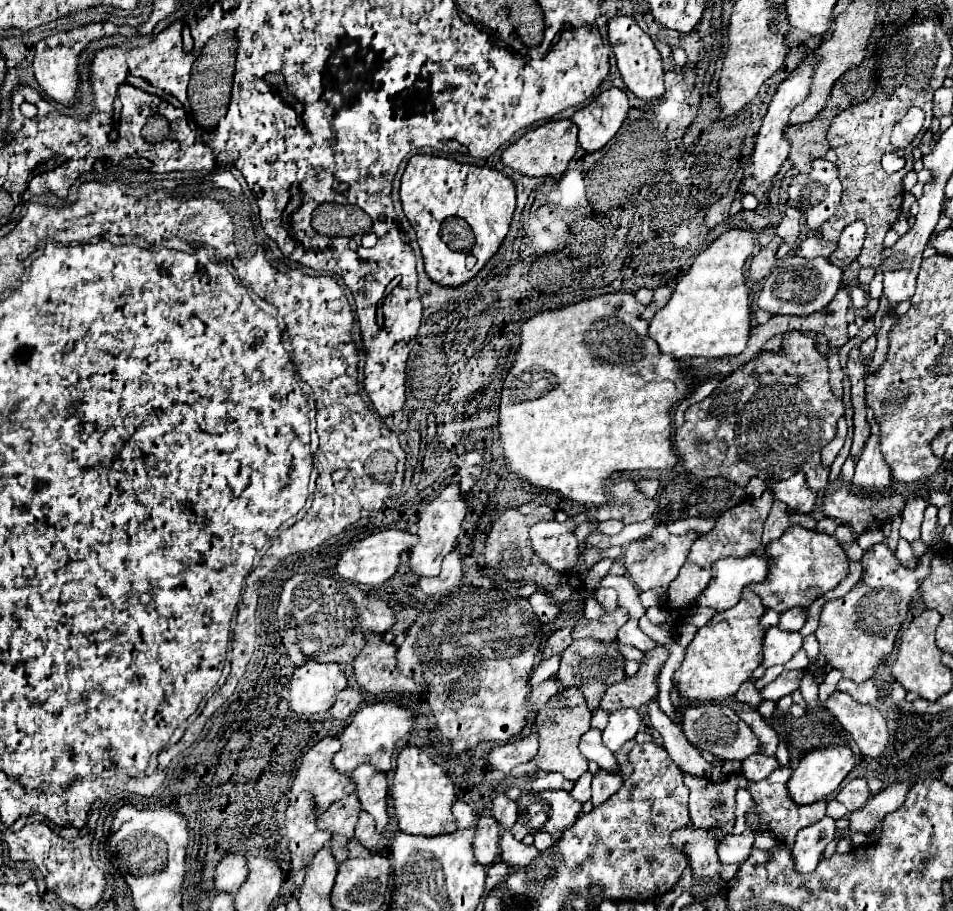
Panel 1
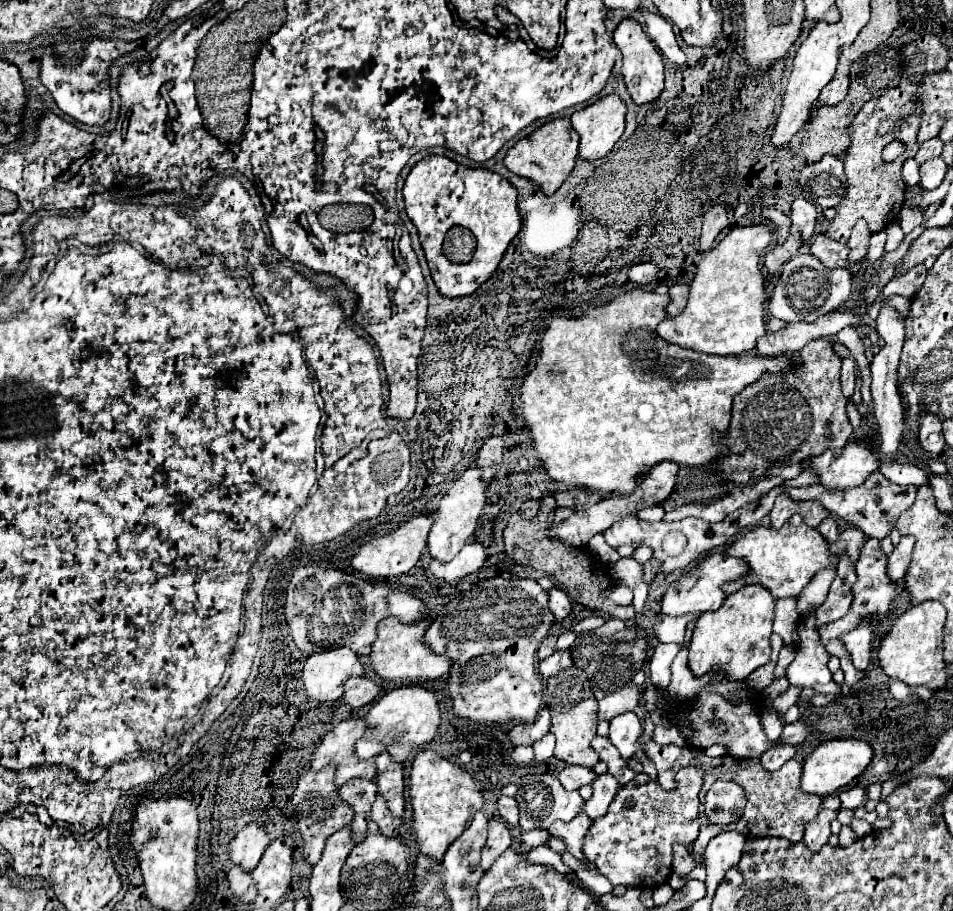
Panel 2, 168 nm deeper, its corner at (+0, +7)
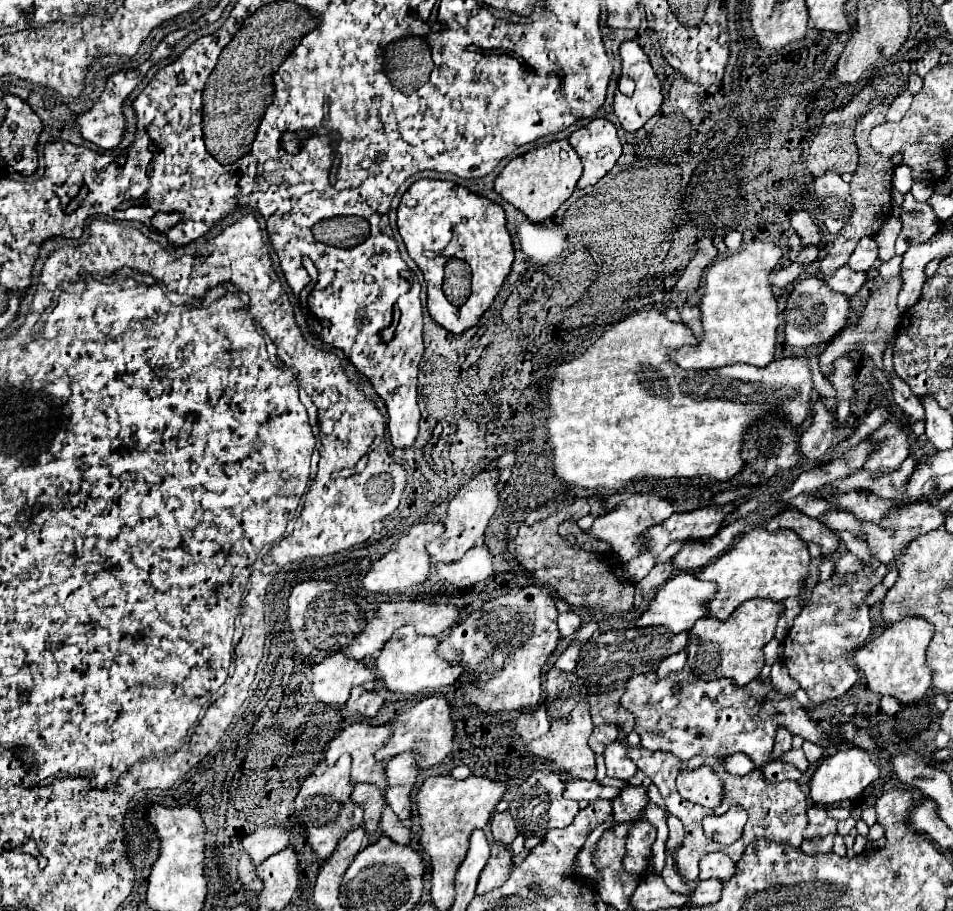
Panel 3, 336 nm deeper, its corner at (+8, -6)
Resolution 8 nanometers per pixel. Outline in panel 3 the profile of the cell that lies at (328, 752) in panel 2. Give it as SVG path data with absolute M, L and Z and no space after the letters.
M356 723L348 725L338 737L328 743L326 763L332 765L340 753L352 755L352 781L354 783L374 783L380 789L386 789L386 761L376 761L374 755L382 749L392 735L390 725L368 725Z

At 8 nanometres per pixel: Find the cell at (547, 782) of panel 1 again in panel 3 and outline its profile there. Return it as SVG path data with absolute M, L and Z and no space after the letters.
M568 781L566 783L566 799L574 799L574 801L598 801L598 799L606 799L606 801L614 801L620 795L620 791L616 787L604 787L598 781Z

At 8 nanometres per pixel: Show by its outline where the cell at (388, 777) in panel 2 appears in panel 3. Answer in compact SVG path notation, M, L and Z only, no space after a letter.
M400 753L392 757L386 765L386 777L388 777L388 791L386 791L386 803L394 809L394 813L400 817L400 821L406 827L412 827L412 789L418 783L420 775L418 757L414 753Z

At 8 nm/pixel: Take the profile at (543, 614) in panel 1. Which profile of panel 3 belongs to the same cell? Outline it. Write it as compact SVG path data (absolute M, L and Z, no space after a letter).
M574 611L560 613L560 617L558 617L558 627L560 627L560 635L562 635L562 637L574 635L574 633L580 629L580 625L582 625L582 619L580 619L580 615L574 613Z

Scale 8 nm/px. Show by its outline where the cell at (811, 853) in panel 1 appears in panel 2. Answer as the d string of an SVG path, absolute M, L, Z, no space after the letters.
M820 810L818 816L814 820L810 820L804 828L806 828L806 846L814 852L818 852L830 838L830 822L836 818L834 810Z

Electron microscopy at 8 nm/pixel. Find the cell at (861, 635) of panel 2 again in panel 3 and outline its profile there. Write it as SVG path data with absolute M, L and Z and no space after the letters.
M880 565L876 569L862 569L850 577L846 583L832 577L824 583L818 583L812 591L808 605L794 619L794 627L784 639L784 665L790 675L800 683L814 703L824 703L844 695L858 679L858 673L852 665L852 655L860 649L870 635L870 617L868 605L864 605L866 593L886 575L888 567Z

